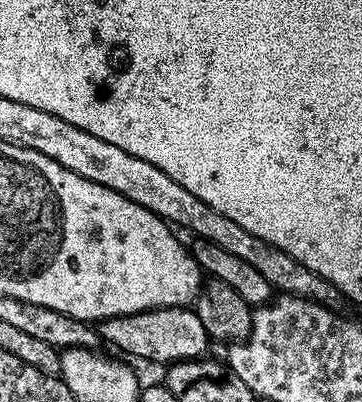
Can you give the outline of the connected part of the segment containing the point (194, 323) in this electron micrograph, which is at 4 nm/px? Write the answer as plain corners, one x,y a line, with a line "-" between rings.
191,307
182,308
147,308
144,312
135,312
129,316
112,316
101,320
98,324
100,339
105,345
113,344
125,357
137,356
140,360
153,360
156,364
167,366
177,364
179,360
198,360
205,355
210,345
210,337
206,334
206,326
202,326
202,318

